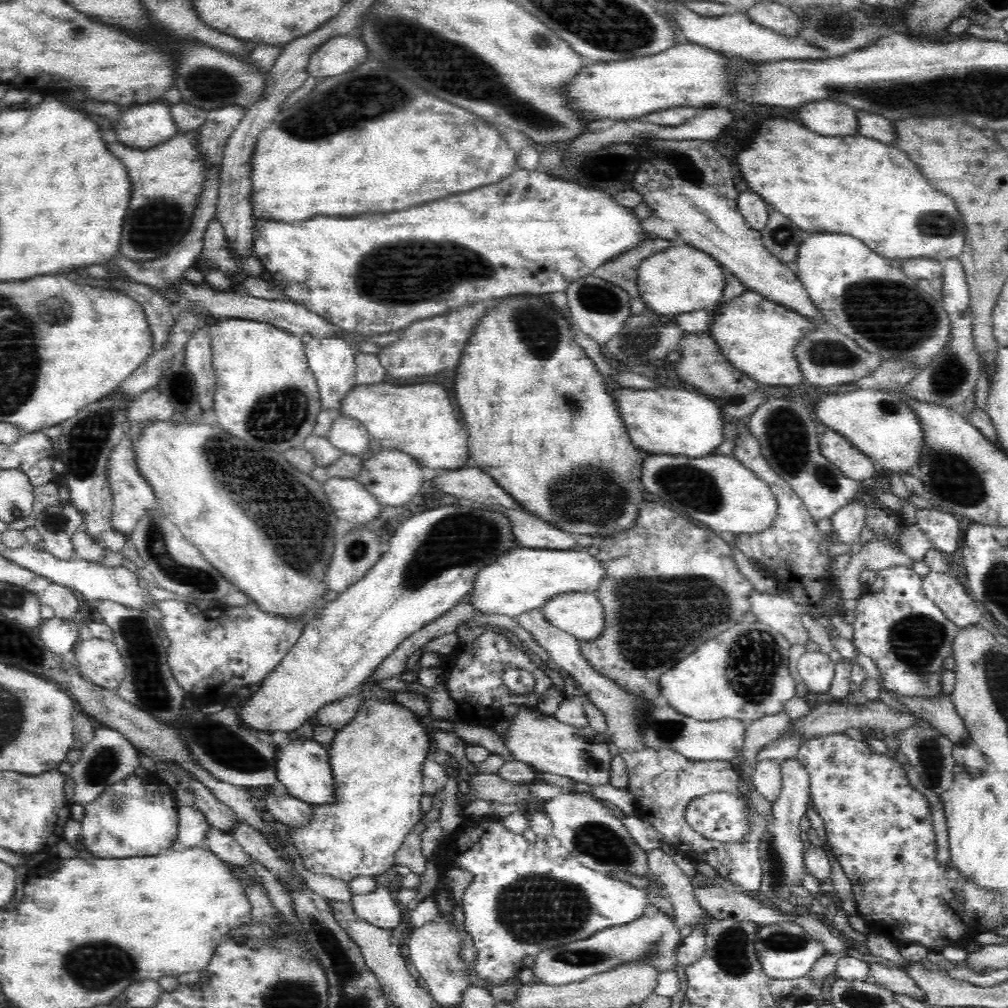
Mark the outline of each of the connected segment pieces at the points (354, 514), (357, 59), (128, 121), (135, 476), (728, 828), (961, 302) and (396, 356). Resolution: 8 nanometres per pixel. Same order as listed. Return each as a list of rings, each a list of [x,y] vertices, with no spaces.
[[[332,477],[321,486],[337,518],[352,527],[362,526],[378,516],[380,503],[359,484],[357,478]]]
[[[348,36],[332,38],[322,44],[309,58],[308,75],[312,78],[330,79],[348,72],[356,72],[366,64],[366,50]]]
[[[146,104],[126,110],[110,130],[120,144],[142,150],[157,147],[177,135],[169,104]]]
[[[125,440],[111,457],[109,475],[113,489],[112,508],[113,512],[117,512],[117,515],[113,516],[112,528],[120,533],[128,534],[134,530],[137,518],[152,508],[152,503],[156,498],[149,481],[137,467],[134,450],[130,450],[130,444],[126,444]]]
[[[708,795],[694,800],[686,810],[688,824],[711,839],[736,840],[745,831],[745,811],[741,799],[728,795]]]
[[[958,255],[944,257],[941,276],[941,301],[950,317],[969,306],[969,288]]]
[[[484,300],[460,311],[450,312],[448,316],[436,316],[406,328],[401,340],[382,347],[382,351],[377,354],[386,369],[388,378],[414,378],[414,376],[424,376],[444,368],[458,366],[466,346],[474,338],[486,316],[490,315],[498,304],[502,304],[502,301]]]

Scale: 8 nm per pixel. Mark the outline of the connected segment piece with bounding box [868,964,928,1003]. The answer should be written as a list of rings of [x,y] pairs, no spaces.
[[[870,964],[870,966],[871,974],[868,982],[886,987],[892,992],[896,992],[896,994],[908,996],[914,1002],[925,1003],[927,1001],[928,993],[926,993],[926,990],[922,989],[918,983],[910,979],[902,970],[881,964]]]

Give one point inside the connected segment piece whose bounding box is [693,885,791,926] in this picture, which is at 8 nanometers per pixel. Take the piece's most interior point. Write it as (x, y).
(722, 904)

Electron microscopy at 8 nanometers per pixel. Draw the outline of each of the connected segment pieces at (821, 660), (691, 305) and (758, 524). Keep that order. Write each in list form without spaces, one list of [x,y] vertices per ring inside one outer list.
[[[806,650],[796,664],[800,681],[811,692],[824,693],[829,689],[834,674],[835,664],[829,656],[820,651]]]
[[[678,242],[642,261],[638,269],[638,287],[649,310],[660,315],[675,315],[701,311],[719,304],[725,295],[727,274],[721,262],[706,251]]]
[[[654,454],[642,462],[641,470],[642,490],[670,508],[678,515],[702,524],[710,530],[718,532],[732,532],[740,537],[745,537],[751,532],[768,528],[774,518],[777,506],[776,500],[772,497],[770,489],[765,483],[758,480],[753,472],[744,468],[738,461],[732,460],[730,456],[718,456],[718,454],[704,454],[700,458],[688,458],[684,455]]]

